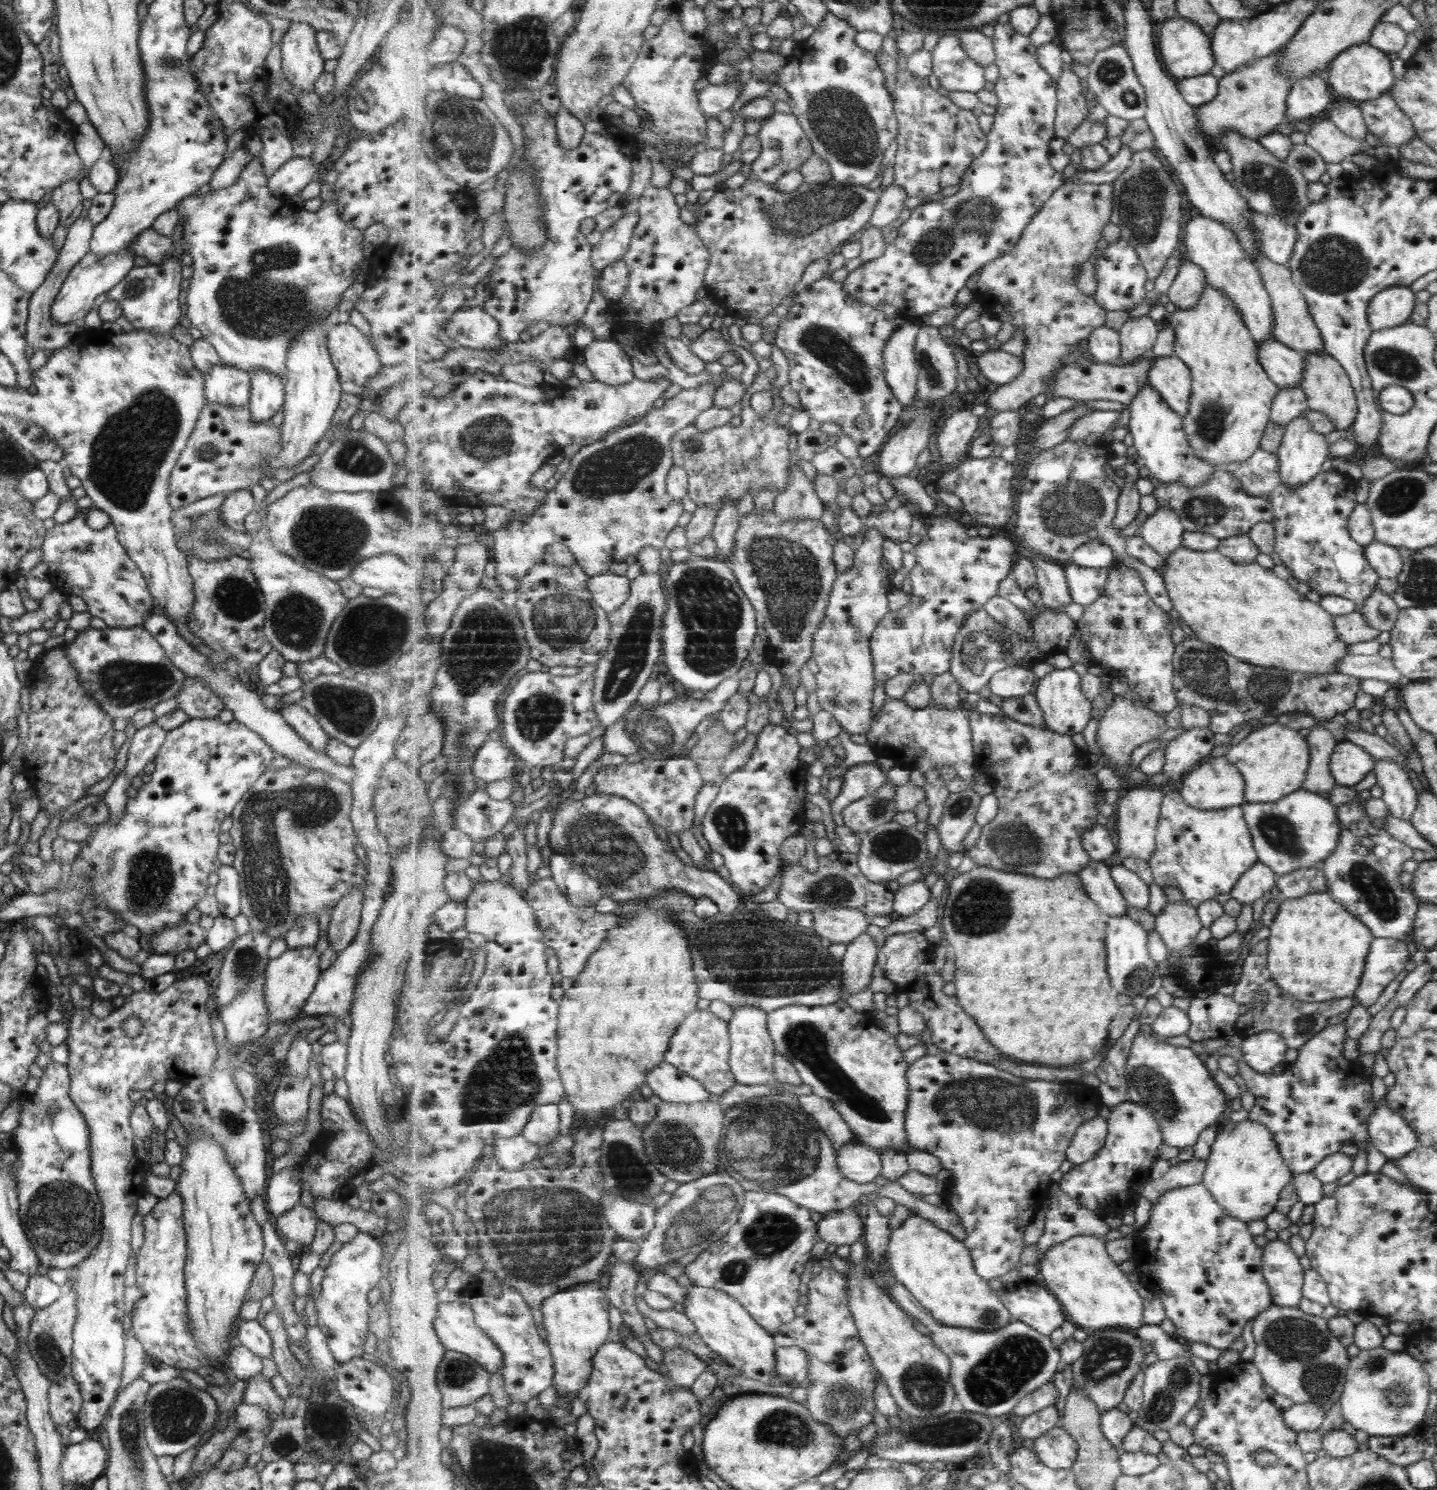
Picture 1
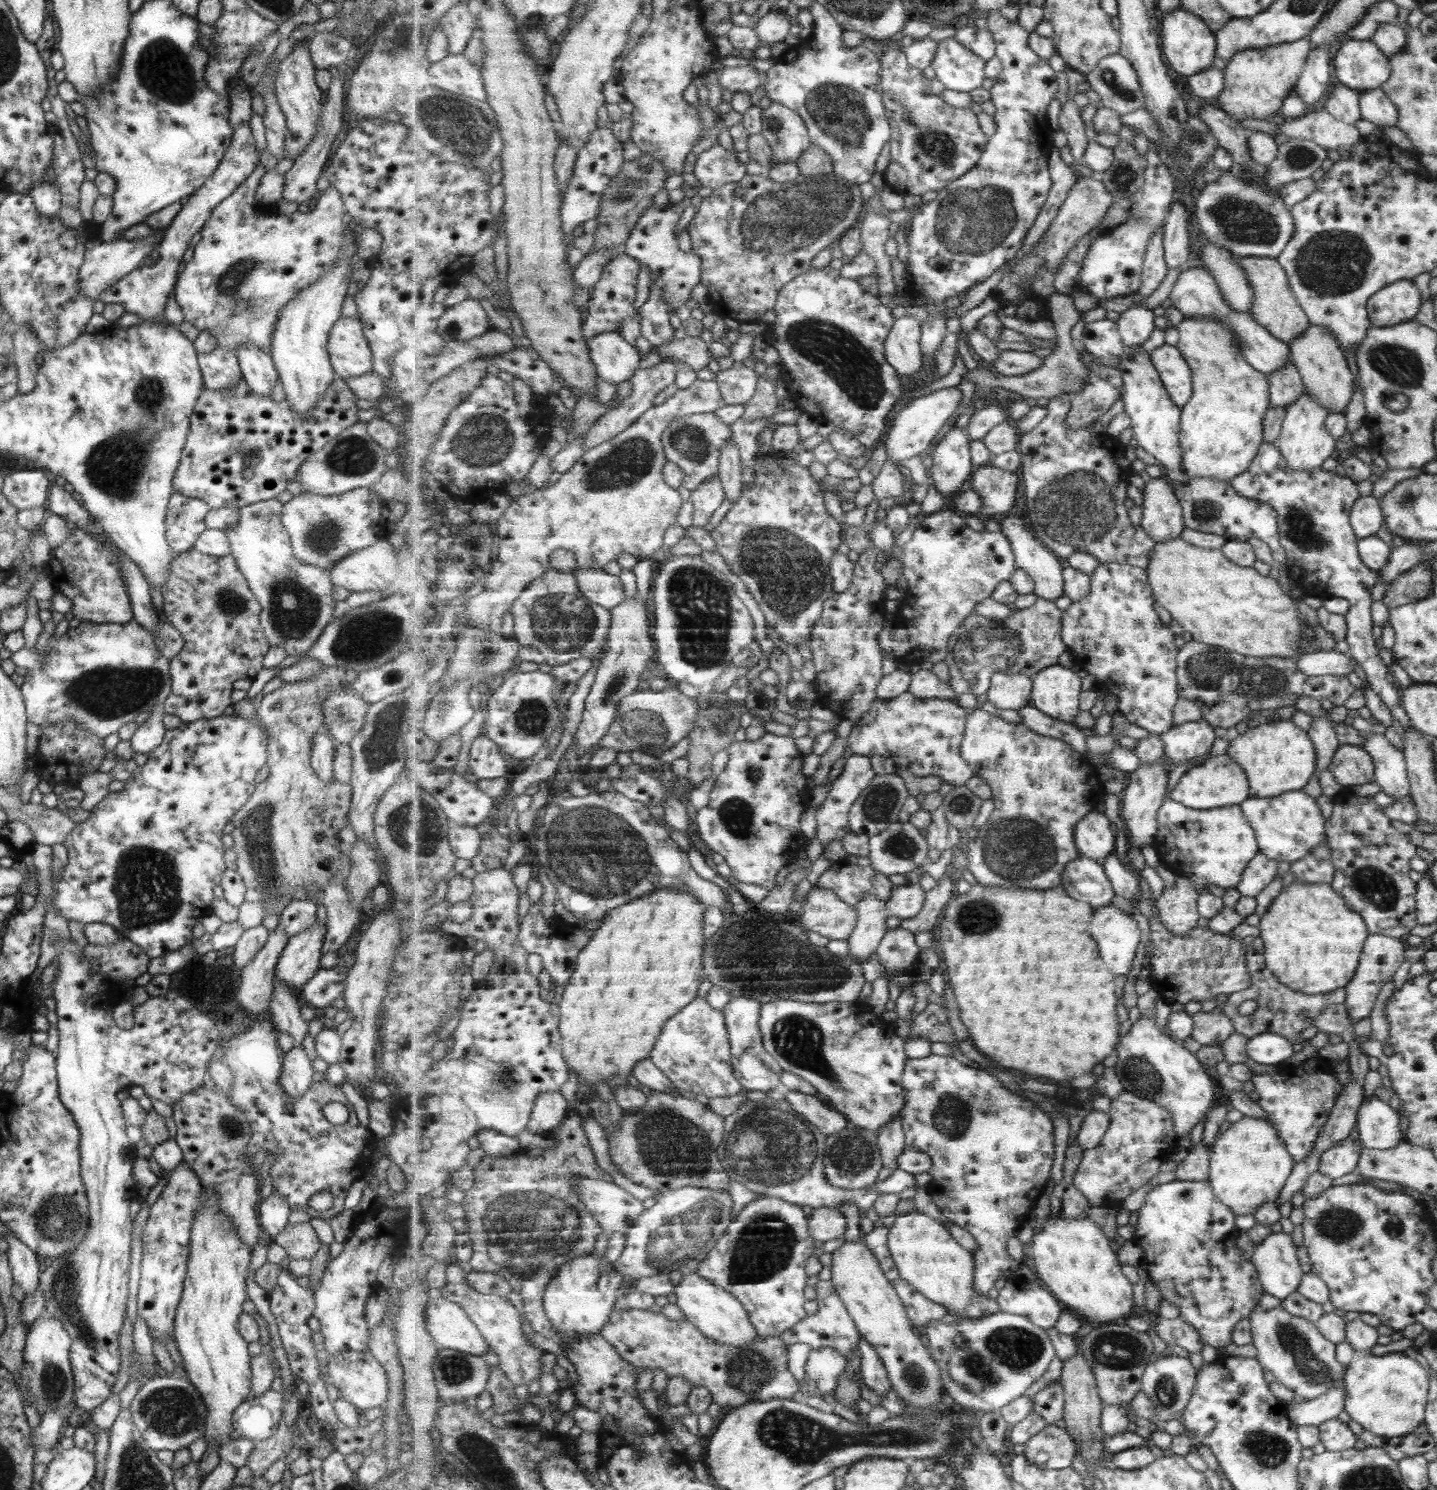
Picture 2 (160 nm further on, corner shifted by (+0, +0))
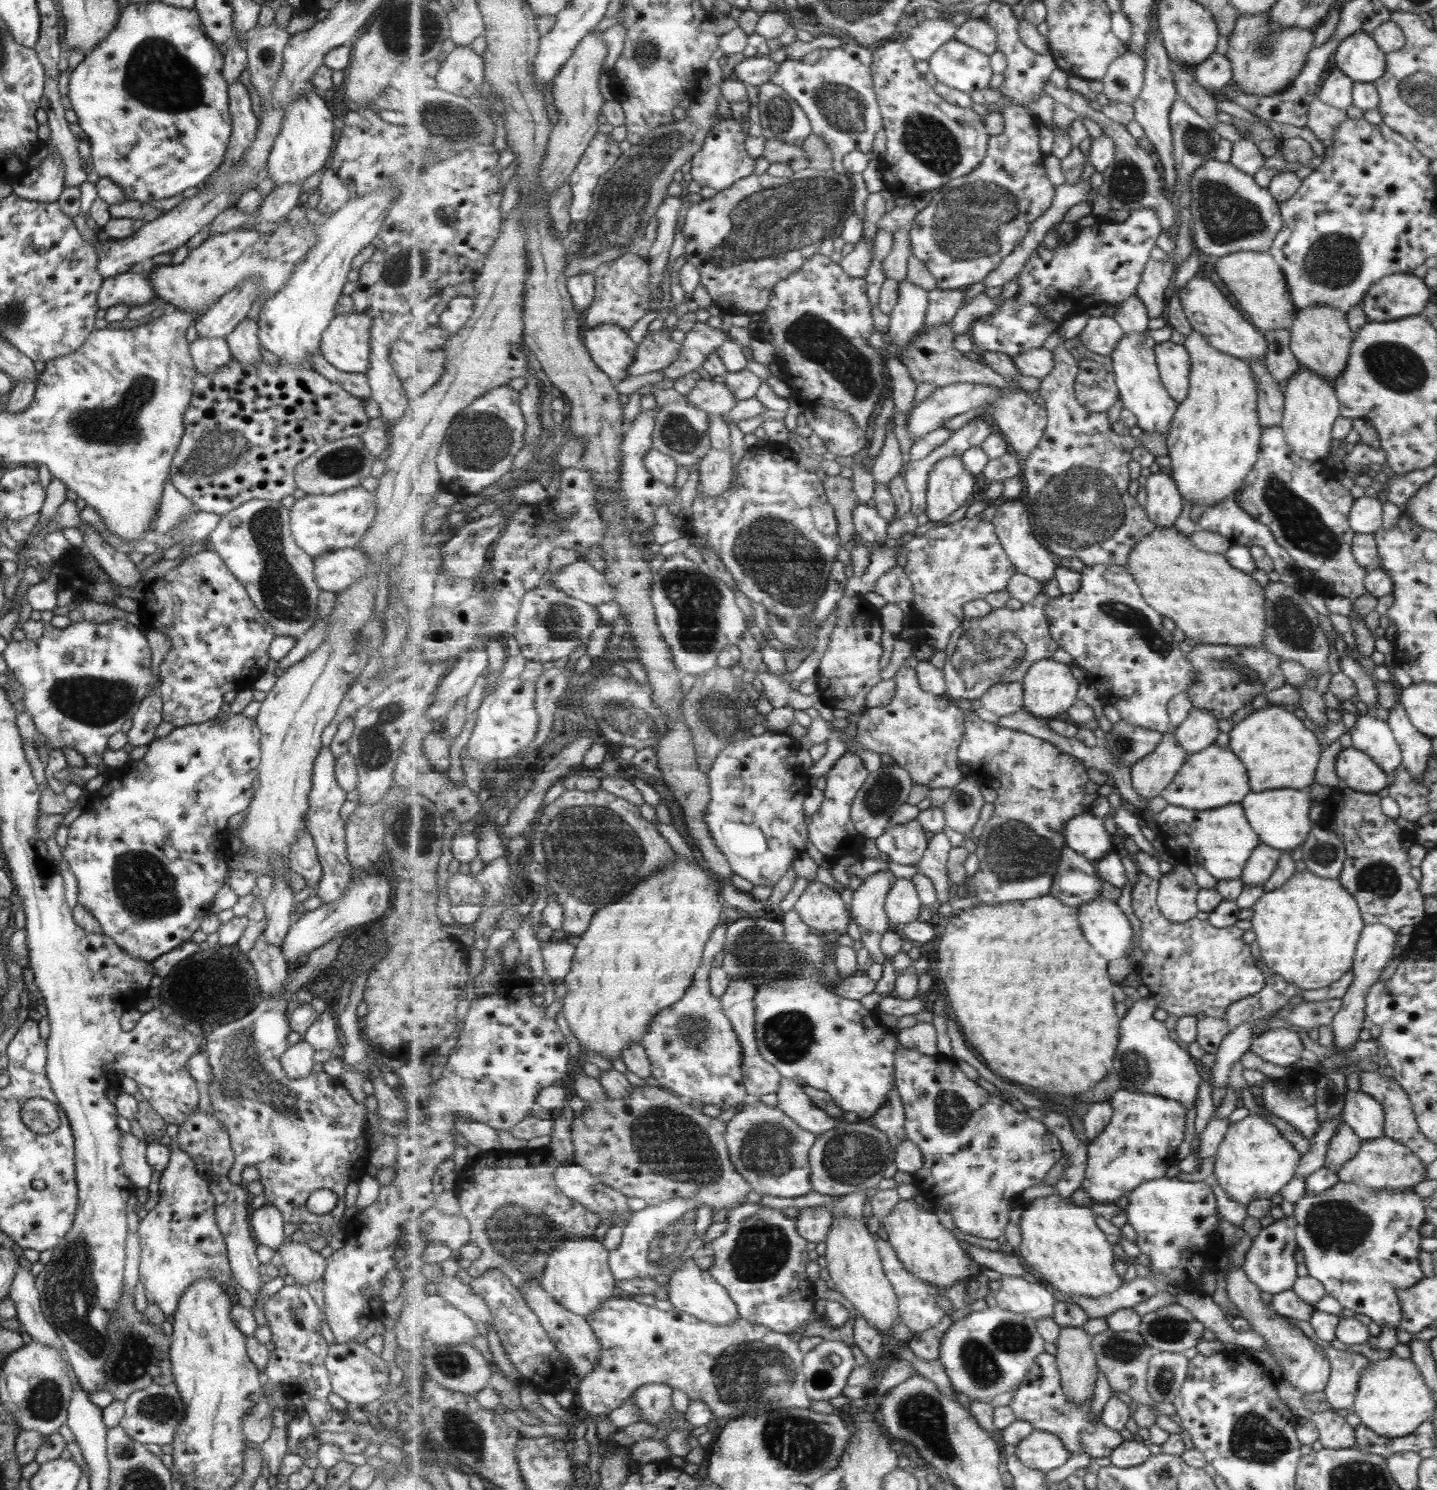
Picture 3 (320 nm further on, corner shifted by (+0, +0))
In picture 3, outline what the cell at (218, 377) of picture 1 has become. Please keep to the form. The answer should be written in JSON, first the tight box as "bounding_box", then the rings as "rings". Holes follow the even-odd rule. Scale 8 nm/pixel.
{"bounding_box":[188,337,231,374],"rings":[[[197,337],[188,344],[194,371],[211,374],[231,358],[226,340],[221,337]]]}

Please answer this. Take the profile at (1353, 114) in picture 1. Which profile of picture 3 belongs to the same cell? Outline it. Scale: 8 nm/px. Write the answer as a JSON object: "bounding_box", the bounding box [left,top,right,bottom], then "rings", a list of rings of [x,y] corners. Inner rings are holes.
{"bounding_box":[1316,63,1352,111],"rings":[[[1331,63],[1329,74],[1321,82],[1316,97],[1329,106],[1345,111],[1352,104],[1352,80]]]}

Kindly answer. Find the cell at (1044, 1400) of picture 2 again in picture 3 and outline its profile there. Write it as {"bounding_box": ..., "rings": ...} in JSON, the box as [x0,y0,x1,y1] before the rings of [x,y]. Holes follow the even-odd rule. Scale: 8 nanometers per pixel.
{"bounding_box":[1008,1351,1125,1458],"rings":[[[1045,1351],[1036,1358],[1032,1368],[1029,1369],[1028,1376],[1025,1377],[1024,1384],[1012,1394],[1014,1397],[1008,1405],[1016,1412],[1017,1418],[1030,1422],[1040,1431],[1056,1434],[1063,1441],[1066,1450],[1073,1455],[1086,1452],[1093,1458],[1111,1457],[1113,1451],[1125,1440],[1118,1430],[1109,1428],[1102,1420],[1100,1423],[1094,1423],[1091,1402],[1078,1405],[1070,1401],[1062,1386],[1056,1355],[1049,1352]]]}

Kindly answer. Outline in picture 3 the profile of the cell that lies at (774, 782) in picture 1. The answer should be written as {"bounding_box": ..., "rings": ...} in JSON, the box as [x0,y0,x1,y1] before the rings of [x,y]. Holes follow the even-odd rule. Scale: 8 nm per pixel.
{"bounding_box":[706,732,810,887],"rings":[[[769,732],[760,736],[743,737],[723,750],[707,774],[712,791],[706,819],[713,838],[725,854],[729,864],[739,876],[754,886],[774,887],[792,867],[793,862],[805,854],[810,840],[809,823],[805,822],[804,802],[810,776],[801,770],[797,760],[801,742],[784,732]]]}

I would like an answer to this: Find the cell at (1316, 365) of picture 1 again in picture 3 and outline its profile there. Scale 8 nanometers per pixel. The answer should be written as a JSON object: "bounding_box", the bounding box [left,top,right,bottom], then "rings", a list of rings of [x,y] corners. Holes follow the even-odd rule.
{"bounding_box":[1288,306,1353,384],"rings":[[[1307,306],[1305,310],[1295,313],[1288,333],[1288,347],[1301,368],[1317,374],[1317,378],[1323,378],[1331,384],[1341,376],[1353,336],[1343,313],[1327,306]]]}

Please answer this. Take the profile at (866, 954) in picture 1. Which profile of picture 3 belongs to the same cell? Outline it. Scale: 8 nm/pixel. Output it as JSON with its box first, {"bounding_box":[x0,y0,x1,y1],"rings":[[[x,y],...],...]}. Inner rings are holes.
{"bounding_box":[851,871,897,935],"rings":[[[879,871],[868,876],[852,893],[851,910],[861,932],[869,930],[884,935],[895,929],[885,905],[897,879],[891,871]]]}

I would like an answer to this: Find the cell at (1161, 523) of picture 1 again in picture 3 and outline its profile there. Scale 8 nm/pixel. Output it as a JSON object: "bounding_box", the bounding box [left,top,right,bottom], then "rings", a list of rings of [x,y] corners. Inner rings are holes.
{"bounding_box":[1145,473,1188,529],"rings":[[[1151,473],[1145,488],[1148,490],[1147,514],[1162,529],[1172,529],[1188,508],[1172,474]]]}

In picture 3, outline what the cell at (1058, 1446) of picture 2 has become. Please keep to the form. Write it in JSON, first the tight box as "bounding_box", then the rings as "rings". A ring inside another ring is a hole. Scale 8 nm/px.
{"bounding_box":[1015,1429,1072,1472],"rings":[[[1035,1429],[1016,1446],[1015,1454],[1023,1464],[1041,1472],[1061,1468],[1072,1455],[1056,1434],[1039,1429]]]}

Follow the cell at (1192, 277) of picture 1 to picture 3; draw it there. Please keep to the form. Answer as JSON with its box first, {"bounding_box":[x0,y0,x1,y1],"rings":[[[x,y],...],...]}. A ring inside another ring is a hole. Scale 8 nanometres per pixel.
{"bounding_box":[1177,275,1267,364],"rings":[[[1196,275],[1177,293],[1192,328],[1200,331],[1211,346],[1239,359],[1264,364],[1267,345],[1263,332],[1257,331],[1253,328],[1253,324],[1245,321],[1209,279]]]}

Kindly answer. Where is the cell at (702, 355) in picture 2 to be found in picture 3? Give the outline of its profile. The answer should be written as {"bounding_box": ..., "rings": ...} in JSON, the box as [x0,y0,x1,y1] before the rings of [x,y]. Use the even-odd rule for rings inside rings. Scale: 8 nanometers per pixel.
{"bounding_box":[629,328,682,376],"rings":[[[673,328],[648,333],[638,344],[636,362],[633,362],[629,375],[643,376],[653,371],[663,371],[676,362],[682,343],[671,340],[672,332]]]}

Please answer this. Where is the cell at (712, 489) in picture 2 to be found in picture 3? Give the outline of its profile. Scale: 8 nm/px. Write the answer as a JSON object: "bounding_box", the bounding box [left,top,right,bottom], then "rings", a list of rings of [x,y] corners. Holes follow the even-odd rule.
{"bounding_box":[699,448,734,498],"rings":[[[713,448],[699,464],[701,482],[699,493],[703,493],[709,498],[715,498],[731,488],[734,481],[733,452],[731,449]]]}

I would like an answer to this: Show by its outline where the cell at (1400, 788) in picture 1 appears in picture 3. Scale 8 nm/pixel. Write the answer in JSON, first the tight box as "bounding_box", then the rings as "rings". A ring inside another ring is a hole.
{"bounding_box":[1349,714,1401,780],"rings":[[[1369,714],[1356,715],[1357,722],[1349,729],[1351,747],[1369,756],[1385,776],[1393,780],[1395,770],[1401,765],[1401,754],[1391,729],[1385,721]]]}

